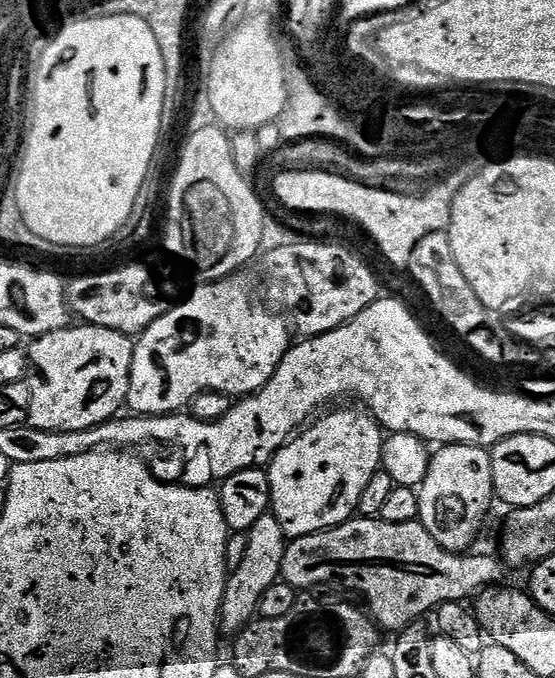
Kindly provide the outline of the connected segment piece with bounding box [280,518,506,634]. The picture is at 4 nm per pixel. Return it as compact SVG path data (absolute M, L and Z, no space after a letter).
M353 518L337 528L328 528L325 532L315 532L297 536L289 543L282 558L280 571L283 583L297 590L312 588L315 584L328 584L339 576L348 576L354 587L360 588L362 595L368 599L367 611L381 629L389 628L392 634L399 634L411 624L423 621L424 615L431 613L441 604L452 600L471 601L481 592L499 585L506 571L505 565L492 556L472 556L447 552L420 524L419 519L410 522L386 522L379 518Z

